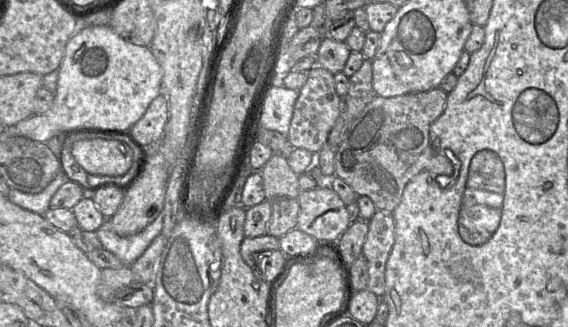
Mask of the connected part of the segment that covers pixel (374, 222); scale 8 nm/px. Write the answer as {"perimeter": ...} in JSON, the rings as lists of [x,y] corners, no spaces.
{"perimeter":[[[377,210],[369,220],[369,230],[362,247],[368,263],[367,289],[378,297],[385,292],[385,269],[395,243],[395,223],[390,211]]]}

